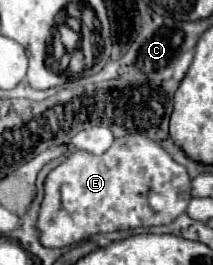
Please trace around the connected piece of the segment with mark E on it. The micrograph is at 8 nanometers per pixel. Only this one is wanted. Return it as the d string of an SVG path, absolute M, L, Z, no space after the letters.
M123 136L113 142L113 146L101 154L89 154L83 150L75 150L65 162L53 168L45 178L45 198L37 216L37 232L39 242L47 248L63 248L75 242L85 240L93 234L123 230L123 228L139 228L139 226L161 226L173 222L179 214L187 210L191 200L191 178L187 168L177 164L157 142L147 140L147 136Z

